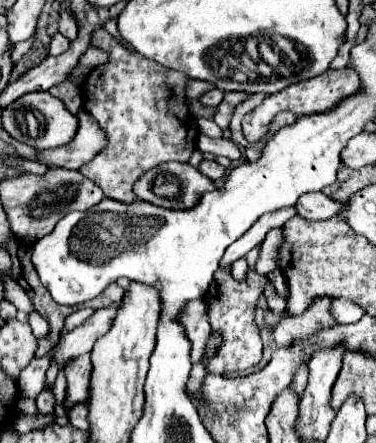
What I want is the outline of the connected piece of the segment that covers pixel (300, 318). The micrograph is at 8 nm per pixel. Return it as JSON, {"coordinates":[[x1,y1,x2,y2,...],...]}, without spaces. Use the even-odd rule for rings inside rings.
{"coordinates":[[315,297,315,301,311,301,301,315,285,311,283,319,275,327,277,345,289,345,289,341,297,341,297,337,309,337,309,333,317,333,317,329,323,329,325,325,335,325,329,307,329,297]]}

